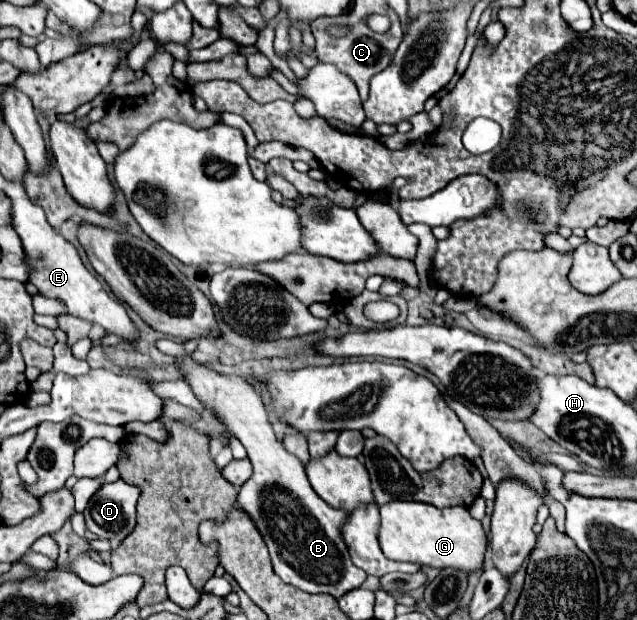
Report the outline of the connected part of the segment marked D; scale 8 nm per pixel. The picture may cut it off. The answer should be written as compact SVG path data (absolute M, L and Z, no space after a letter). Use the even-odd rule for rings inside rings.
M123 479L105 483L83 511L87 529L99 539L109 539L113 543L123 541L135 527L135 505L139 495L141 491Z

